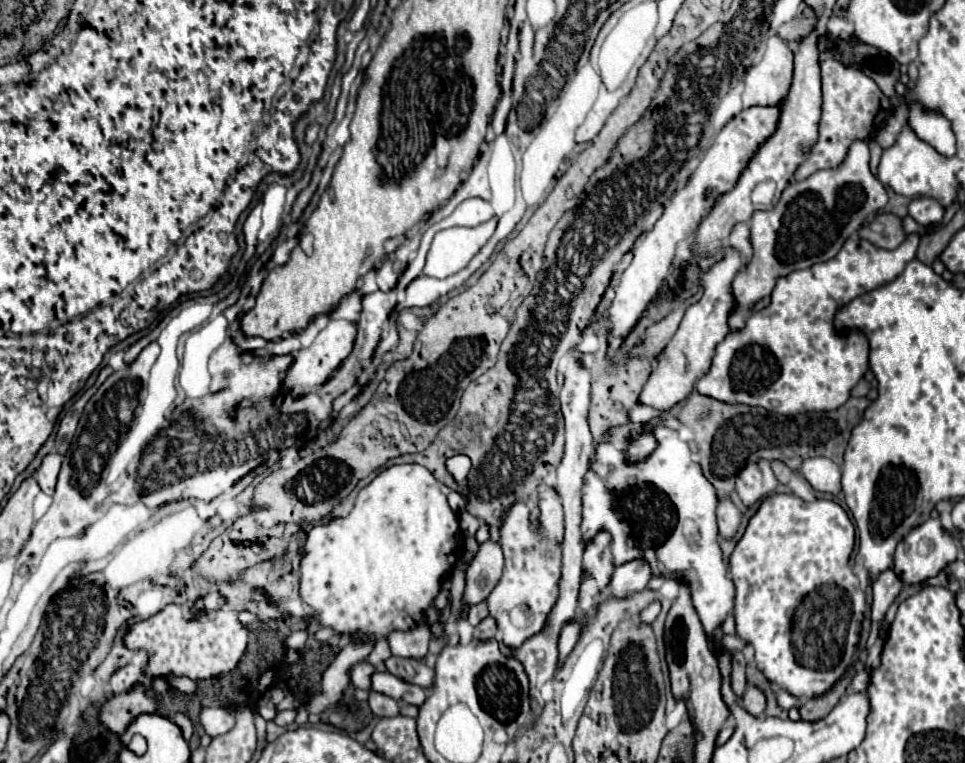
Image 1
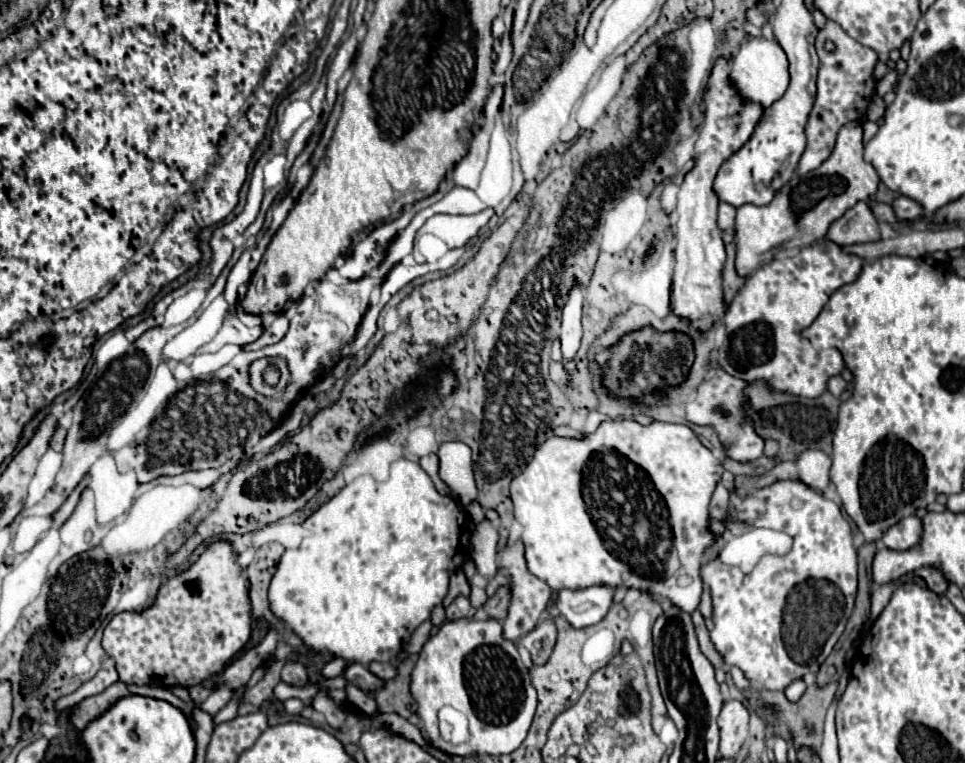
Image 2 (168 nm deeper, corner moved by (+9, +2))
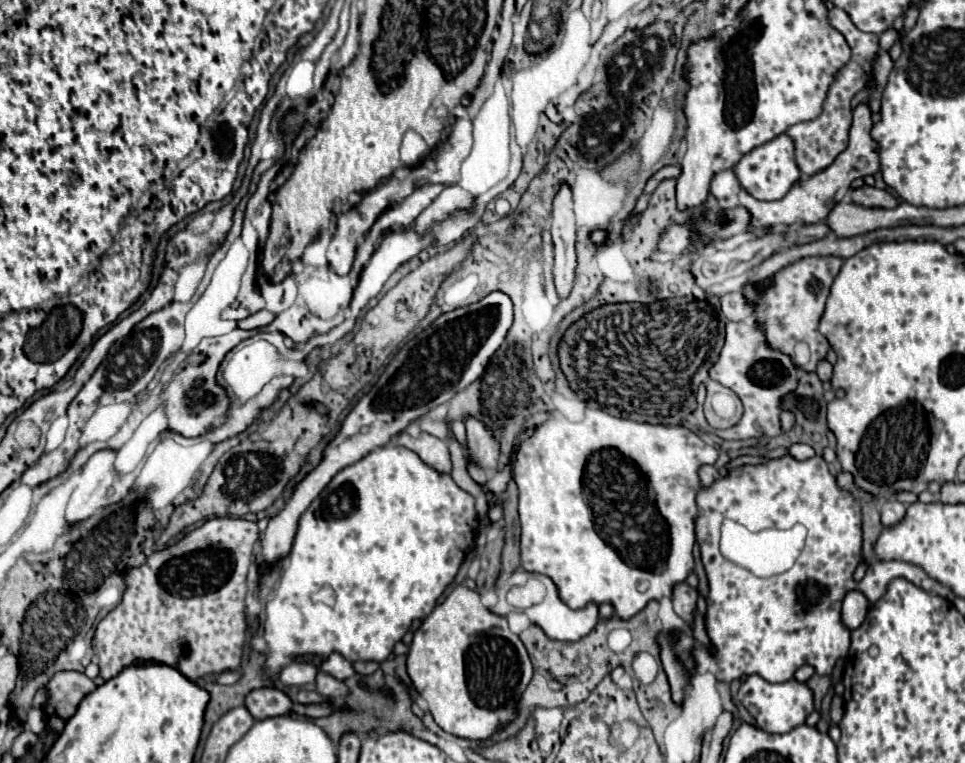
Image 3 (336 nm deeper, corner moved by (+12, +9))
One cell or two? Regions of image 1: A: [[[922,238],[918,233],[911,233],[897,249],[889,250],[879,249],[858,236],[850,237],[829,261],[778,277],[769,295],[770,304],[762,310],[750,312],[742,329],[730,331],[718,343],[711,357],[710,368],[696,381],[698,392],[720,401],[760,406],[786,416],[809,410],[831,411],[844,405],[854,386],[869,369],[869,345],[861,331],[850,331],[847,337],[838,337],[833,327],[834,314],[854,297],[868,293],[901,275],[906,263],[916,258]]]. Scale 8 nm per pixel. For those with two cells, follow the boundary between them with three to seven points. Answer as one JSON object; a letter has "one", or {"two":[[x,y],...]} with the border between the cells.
{"A":"one"}

